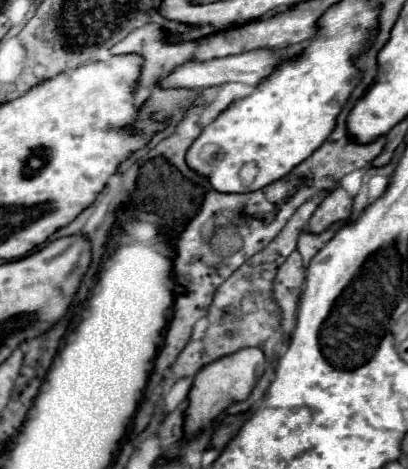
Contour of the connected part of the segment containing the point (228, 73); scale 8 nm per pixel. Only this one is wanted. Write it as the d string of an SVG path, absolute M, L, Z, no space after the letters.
M288 46L282 50L282 54L276 54L272 48L258 48L258 50L250 50L238 56L226 56L226 58L214 58L208 62L198 62L192 60L180 68L176 68L166 80L160 82L160 86L182 86L182 88L210 88L210 86L220 86L226 82L244 82L250 86L258 86L258 82L262 82L262 78L266 78L266 74L270 74L270 70L274 70L274 66L278 66L278 62L282 62L282 58L290 58L290 54L298 54L298 50L302 50L302 46Z

